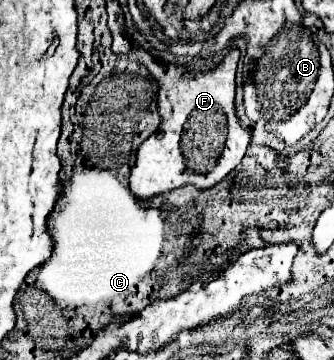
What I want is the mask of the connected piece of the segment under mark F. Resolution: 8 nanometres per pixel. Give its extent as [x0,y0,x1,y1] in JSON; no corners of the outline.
[129,48,251,202]

